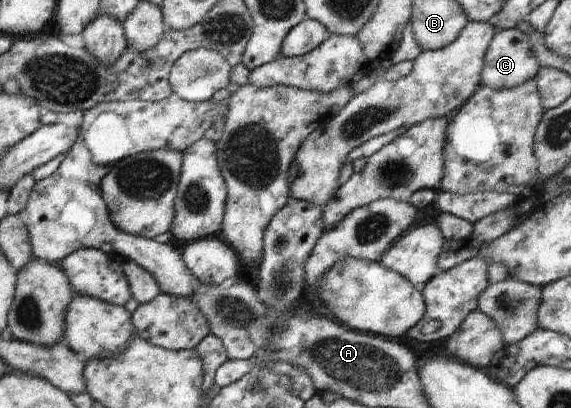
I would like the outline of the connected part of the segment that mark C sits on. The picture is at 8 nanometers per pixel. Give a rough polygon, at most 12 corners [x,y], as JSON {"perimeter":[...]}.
{"perimeter":[[515,28],[493,35],[481,86],[525,84],[537,74],[529,38]]}

